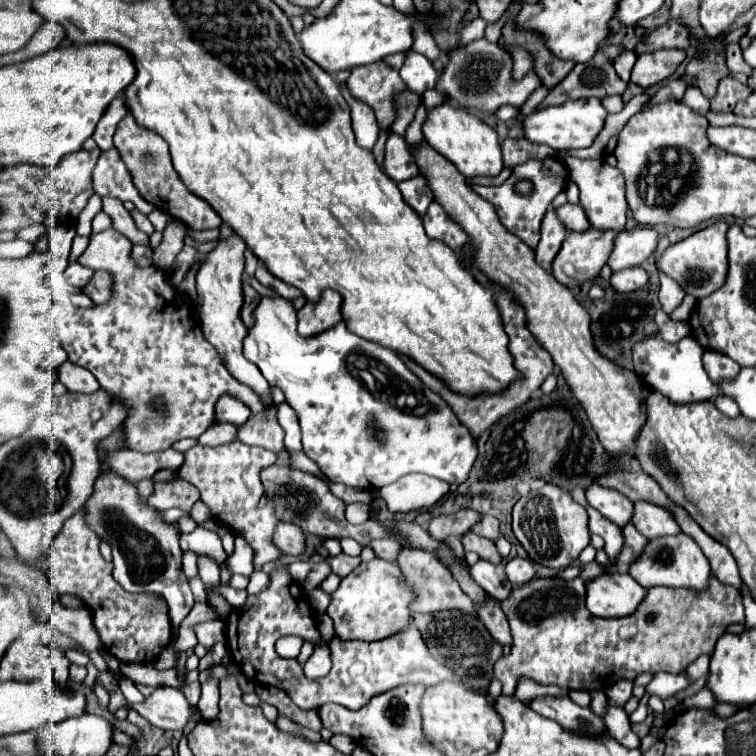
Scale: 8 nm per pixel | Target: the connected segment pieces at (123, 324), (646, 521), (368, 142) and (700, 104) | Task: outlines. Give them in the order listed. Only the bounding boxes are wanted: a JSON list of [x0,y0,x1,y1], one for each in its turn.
[[57,229,263,453],[631,501,679,539],[343,89,379,149],[681,87,709,115]]

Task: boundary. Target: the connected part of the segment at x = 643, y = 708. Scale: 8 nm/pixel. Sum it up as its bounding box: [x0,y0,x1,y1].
[629,693,651,723]

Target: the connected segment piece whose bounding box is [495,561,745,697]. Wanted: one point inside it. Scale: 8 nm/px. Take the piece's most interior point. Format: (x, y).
(555, 641)

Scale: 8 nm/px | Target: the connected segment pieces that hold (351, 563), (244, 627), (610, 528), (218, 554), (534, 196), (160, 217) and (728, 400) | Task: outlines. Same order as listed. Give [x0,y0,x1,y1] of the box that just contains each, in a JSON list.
[[329,553,361,577],[225,569,459,709],[587,507,623,561],[181,527,227,565],[471,157,569,247],[149,209,171,231],[713,395,741,417]]

